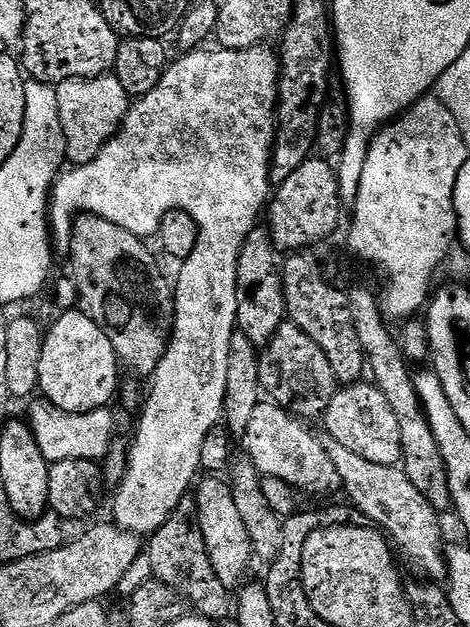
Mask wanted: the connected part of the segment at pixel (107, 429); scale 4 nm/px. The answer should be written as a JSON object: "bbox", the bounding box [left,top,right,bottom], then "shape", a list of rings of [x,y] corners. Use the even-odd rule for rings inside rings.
{"bbox":[29,399,115,465],"shape":[[[46,399],[34,402],[29,424],[41,447],[41,455],[51,465],[77,464],[79,462],[103,463],[113,451],[115,441],[115,421],[107,409],[99,409],[90,415],[62,413],[58,407]]]}

